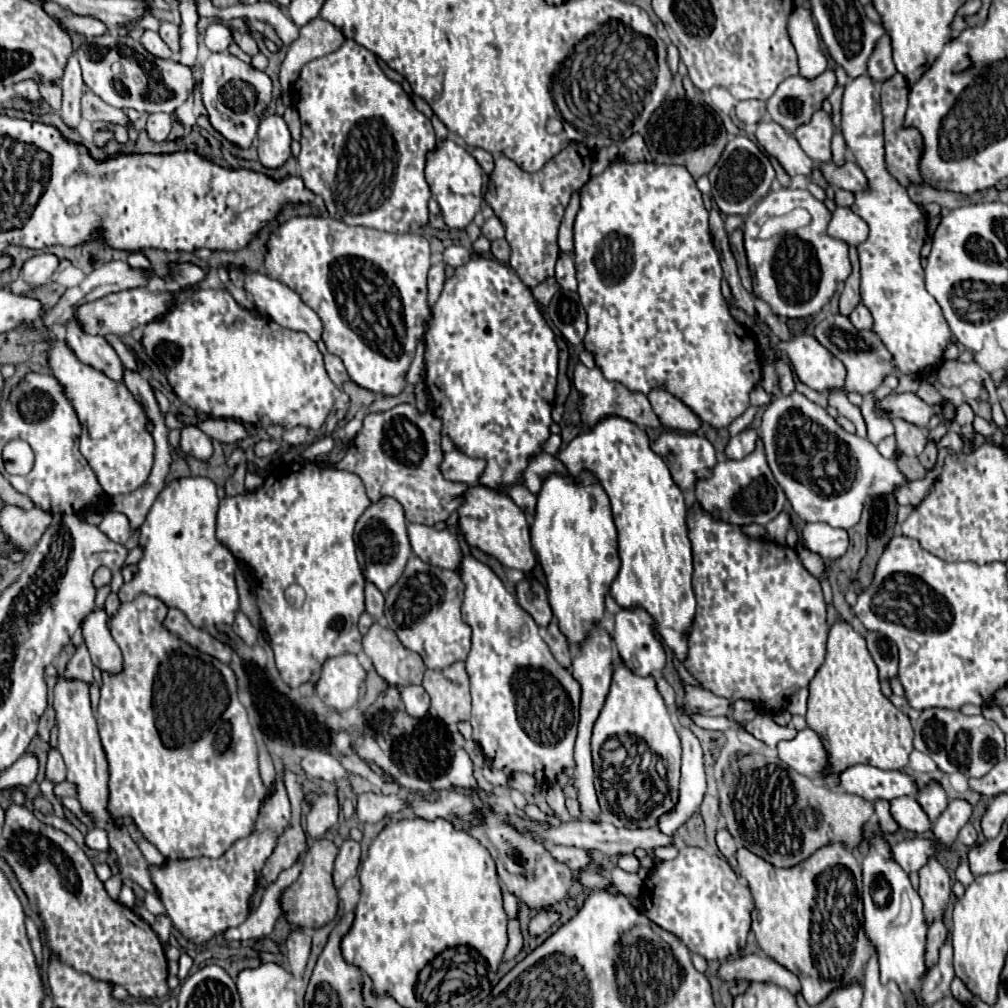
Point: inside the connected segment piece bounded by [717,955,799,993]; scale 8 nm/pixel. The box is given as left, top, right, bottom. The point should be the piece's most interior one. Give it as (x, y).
(750, 968)

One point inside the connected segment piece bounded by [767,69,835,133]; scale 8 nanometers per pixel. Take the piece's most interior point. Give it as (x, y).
(797, 98)

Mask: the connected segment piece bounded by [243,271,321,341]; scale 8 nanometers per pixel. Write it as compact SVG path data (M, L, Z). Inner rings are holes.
M259 271L247 273L243 287L245 287L245 291L253 297L257 309L259 309L261 313L267 313L277 325L281 325L281 327L285 327L285 329L293 329L293 331L303 331L303 333L307 333L313 341L319 341L319 339L321 339L321 319L317 317L317 313L315 313L311 307L307 307L307 305L301 301L301 297L299 297L293 289L289 289L289 287L283 285L281 281L275 281L275 279L267 277L267 275L259 273Z

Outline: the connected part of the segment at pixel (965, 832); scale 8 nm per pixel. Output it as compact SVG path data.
M967 823L967 825L959 831L959 841L965 843L967 847L973 847L973 845L977 843L977 831L975 831L975 827L973 827L971 823Z

